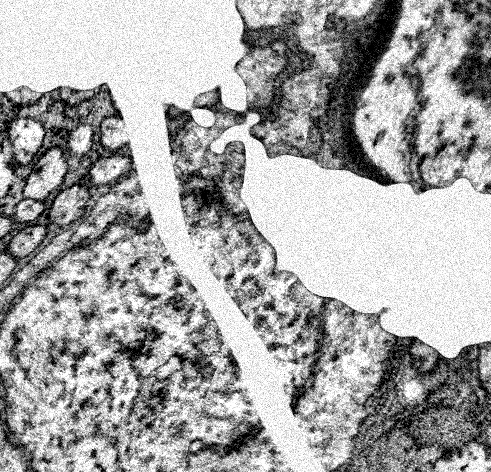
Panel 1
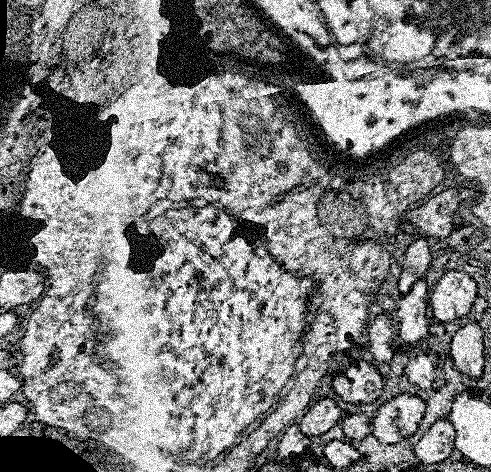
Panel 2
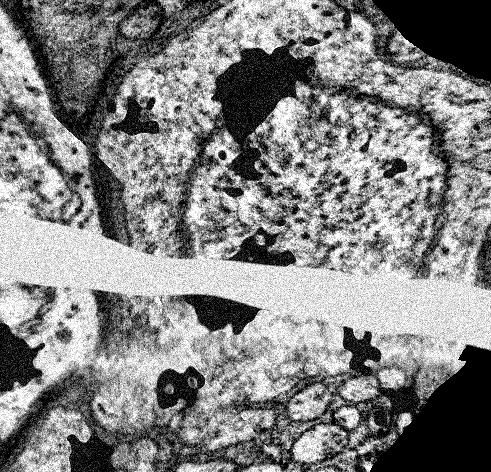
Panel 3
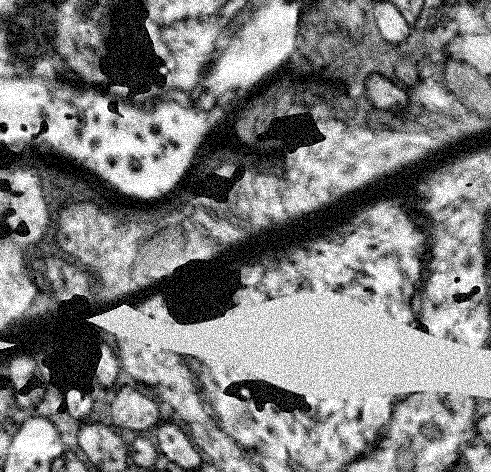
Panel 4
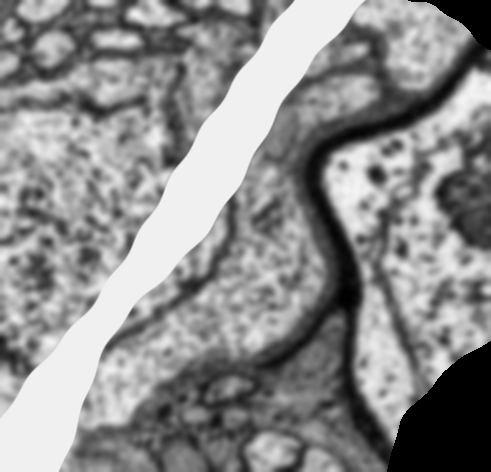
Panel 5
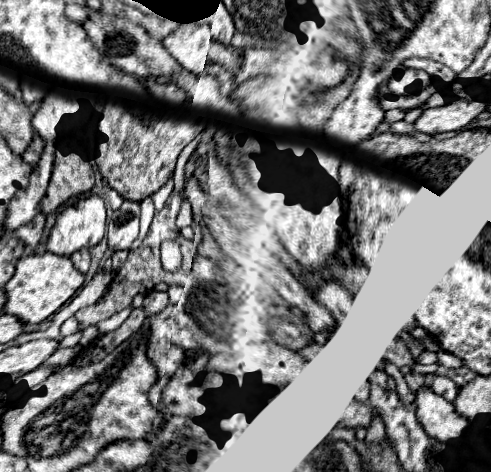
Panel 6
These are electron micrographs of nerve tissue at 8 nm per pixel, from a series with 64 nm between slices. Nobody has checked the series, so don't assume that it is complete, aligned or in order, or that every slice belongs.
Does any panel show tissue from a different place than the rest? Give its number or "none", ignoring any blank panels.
6

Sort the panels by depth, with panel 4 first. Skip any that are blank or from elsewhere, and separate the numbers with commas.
4, 2, 3, 5, 1

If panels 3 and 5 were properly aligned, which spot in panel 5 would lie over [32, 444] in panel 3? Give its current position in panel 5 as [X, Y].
[451, 58]

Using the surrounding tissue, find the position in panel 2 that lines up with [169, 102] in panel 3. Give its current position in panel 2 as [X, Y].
[174, 140]

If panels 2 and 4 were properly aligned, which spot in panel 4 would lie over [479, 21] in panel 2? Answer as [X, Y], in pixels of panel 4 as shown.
[73, 48]

